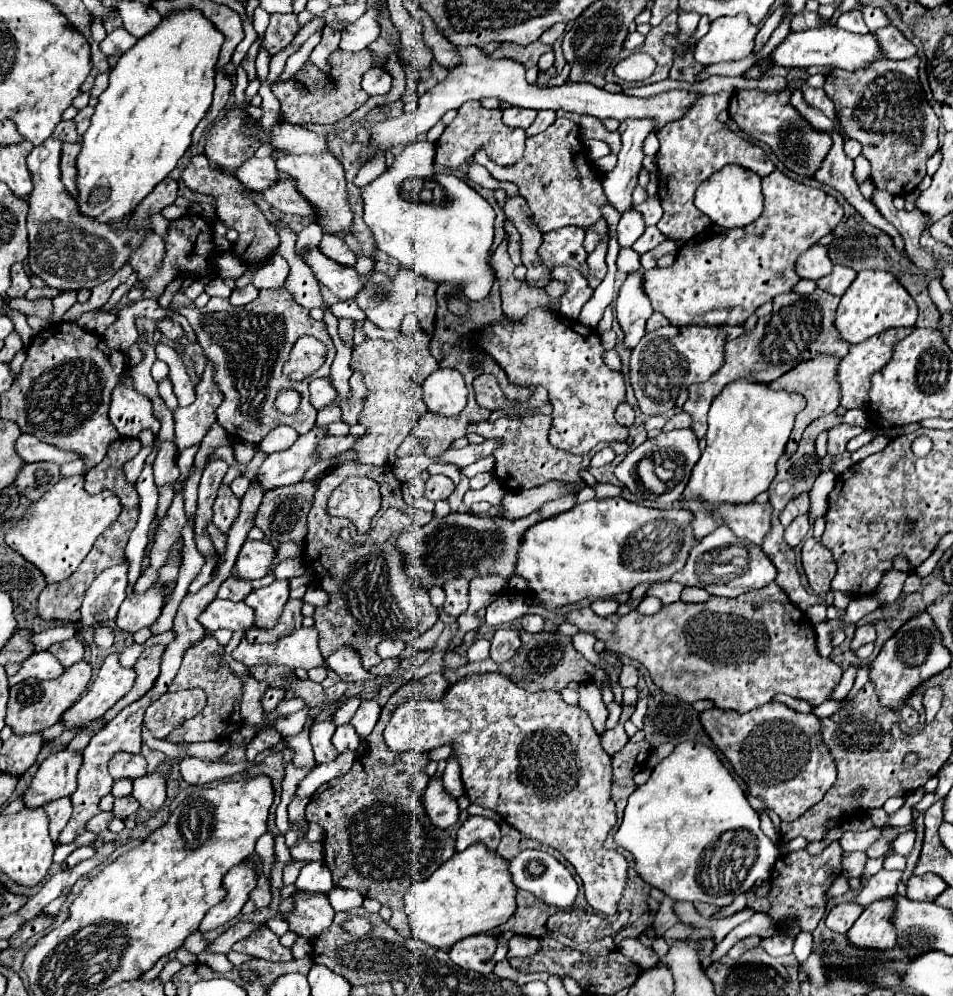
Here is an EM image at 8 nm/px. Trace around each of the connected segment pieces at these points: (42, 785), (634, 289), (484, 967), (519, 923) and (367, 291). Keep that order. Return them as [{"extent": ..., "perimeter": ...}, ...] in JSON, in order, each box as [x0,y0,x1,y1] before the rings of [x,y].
[{"extent":[23,750,81,810],"perimeter":[[[59,750],[51,754],[37,770],[31,786],[23,792],[23,804],[29,810],[43,808],[45,804],[71,796],[77,786],[77,770],[81,768],[81,756],[71,750]]]},{"extent":[615,272,653,350],"perimeter":[[[633,272],[627,276],[619,292],[615,312],[617,312],[619,326],[625,332],[623,348],[631,350],[645,336],[645,322],[653,314],[651,302],[649,298],[645,298],[641,290],[641,272]]]},{"extent":[449,934,497,974],"perimeter":[[[481,934],[481,936],[473,936],[457,942],[457,946],[449,950],[449,958],[465,970],[491,974],[495,964],[493,962],[495,948],[497,948],[497,940],[491,934]]]},{"extent":[499,892,557,938],"perimeter":[[[517,892],[517,912],[515,916],[499,928],[499,932],[511,930],[513,934],[523,934],[523,936],[535,936],[535,938],[543,938],[547,934],[545,930],[545,922],[547,918],[557,912],[553,908],[535,898],[531,892]]]},{"extent":[355,256,405,330],"perimeter":[[[359,256],[355,264],[357,274],[365,276],[365,286],[357,292],[357,306],[367,318],[385,330],[399,330],[405,316],[405,308],[393,290],[393,282],[385,272],[375,270],[373,260]]]}]

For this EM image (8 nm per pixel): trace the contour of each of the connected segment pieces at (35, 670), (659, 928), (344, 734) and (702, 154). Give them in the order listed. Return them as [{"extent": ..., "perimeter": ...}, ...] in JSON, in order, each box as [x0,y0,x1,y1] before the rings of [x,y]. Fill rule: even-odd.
[{"extent":[8,652,65,687],"perimeter":[[[37,652],[23,662],[23,668],[8,678],[8,682],[11,687],[31,676],[39,678],[39,680],[53,680],[53,678],[59,678],[63,672],[65,672],[65,668],[51,652]]]},{"extent":[653,898,679,936],"perimeter":[[[663,898],[663,900],[661,900],[661,906],[659,906],[659,912],[657,912],[655,920],[653,920],[655,932],[657,932],[659,936],[663,936],[665,930],[671,928],[671,926],[677,924],[677,922],[679,922],[679,918],[677,918],[677,914],[673,912],[673,900],[671,900],[671,898]]]},{"extent":[333,724,361,752],"perimeter":[[[343,724],[343,726],[337,726],[337,730],[333,734],[333,744],[339,752],[347,752],[347,750],[355,752],[361,744],[361,738],[349,724]]]},{"extent":[655,92,775,240],"perimeter":[[[719,92],[715,96],[701,96],[697,100],[697,104],[693,106],[693,110],[689,110],[689,114],[683,118],[683,122],[671,122],[669,126],[665,126],[665,128],[661,128],[657,132],[657,138],[659,138],[661,148],[659,148],[659,152],[655,156],[655,164],[657,164],[657,176],[659,176],[659,198],[661,198],[661,204],[663,204],[663,210],[665,210],[663,212],[663,218],[657,222],[657,230],[661,234],[665,234],[667,238],[685,238],[685,240],[691,240],[693,236],[697,236],[699,232],[703,232],[711,224],[709,218],[705,218],[695,208],[693,194],[695,194],[697,186],[701,182],[705,182],[713,172],[719,172],[727,164],[737,164],[741,168],[753,170],[759,176],[767,176],[767,174],[771,174],[775,170],[775,166],[771,164],[771,160],[763,152],[763,148],[759,148],[757,144],[751,144],[751,142],[739,138],[737,134],[733,134],[731,130],[727,130],[725,124],[721,124],[717,120],[715,114],[719,114],[721,110],[727,108],[729,98],[731,98],[729,92]]]}]

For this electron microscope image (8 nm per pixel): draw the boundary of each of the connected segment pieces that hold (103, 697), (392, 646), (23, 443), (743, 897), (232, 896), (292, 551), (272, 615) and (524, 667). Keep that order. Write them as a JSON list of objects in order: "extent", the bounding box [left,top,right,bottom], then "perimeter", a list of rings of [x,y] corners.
[{"extent":[61,654,133,728],"perimeter":[[[119,654],[105,658],[99,668],[97,678],[91,682],[91,688],[81,696],[61,718],[61,724],[67,728],[87,726],[95,718],[101,718],[119,698],[123,698],[133,688],[133,668],[119,666]]]},{"extent":[377,640,407,660],"perimeter":[[[385,640],[377,646],[377,654],[385,660],[385,658],[399,658],[401,652],[405,650],[407,644],[403,644],[401,640]]]},{"extent":[15,434,77,466],"perimeter":[[[21,434],[15,440],[15,452],[23,462],[57,462],[59,466],[71,460],[77,460],[77,454],[65,452],[65,450],[55,450],[55,446],[49,446],[45,442],[39,442],[33,434]]]},{"extent":[718,892,747,918],"perimeter":[[[744,892],[743,894],[736,896],[729,906],[726,906],[726,908],[723,907],[718,913],[718,916],[720,916],[720,918],[732,916],[733,914],[745,908],[746,903],[747,903],[747,892]]]},{"extent":[199,864,257,932],"perimeter":[[[245,864],[233,866],[223,878],[223,888],[227,892],[225,900],[221,904],[213,906],[213,910],[209,910],[205,914],[205,918],[199,926],[199,932],[215,930],[215,928],[227,924],[229,920],[233,920],[235,916],[239,916],[241,908],[249,900],[249,892],[253,890],[255,882],[257,882],[257,876],[249,866],[245,866]]]},{"extent":[269,542,301,572],"perimeter":[[[283,542],[283,544],[279,544],[269,570],[273,572],[277,568],[277,564],[283,562],[283,560],[287,560],[287,558],[301,558],[301,546],[295,544],[295,542]]]},{"extent":[245,580,289,630],"perimeter":[[[275,580],[271,586],[253,590],[249,598],[245,598],[245,604],[251,606],[255,612],[253,626],[259,630],[271,630],[279,622],[287,598],[289,598],[287,580]]]},{"extent":[443,630,595,690],"perimeter":[[[521,630],[521,648],[517,650],[517,654],[513,658],[509,658],[507,662],[491,662],[491,660],[483,660],[483,662],[467,662],[461,668],[447,668],[443,670],[445,678],[449,680],[449,684],[453,684],[455,680],[463,678],[469,672],[503,672],[507,674],[517,686],[525,688],[525,690],[561,690],[565,688],[569,682],[591,682],[593,674],[595,674],[595,666],[589,664],[583,654],[579,654],[575,650],[575,646],[571,644],[569,636],[561,636],[561,634],[551,634],[551,632],[539,632],[539,634],[529,634],[525,630]]]}]

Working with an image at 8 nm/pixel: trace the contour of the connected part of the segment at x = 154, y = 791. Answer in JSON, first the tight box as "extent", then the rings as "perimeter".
{"extent":[131,760,179,812],"perimeter":[[[167,760],[163,766],[159,766],[159,772],[155,774],[145,774],[141,778],[135,778],[133,782],[133,792],[131,796],[145,808],[147,812],[155,812],[163,806],[165,802],[165,772],[169,772],[171,764],[179,764],[173,760]]]}

